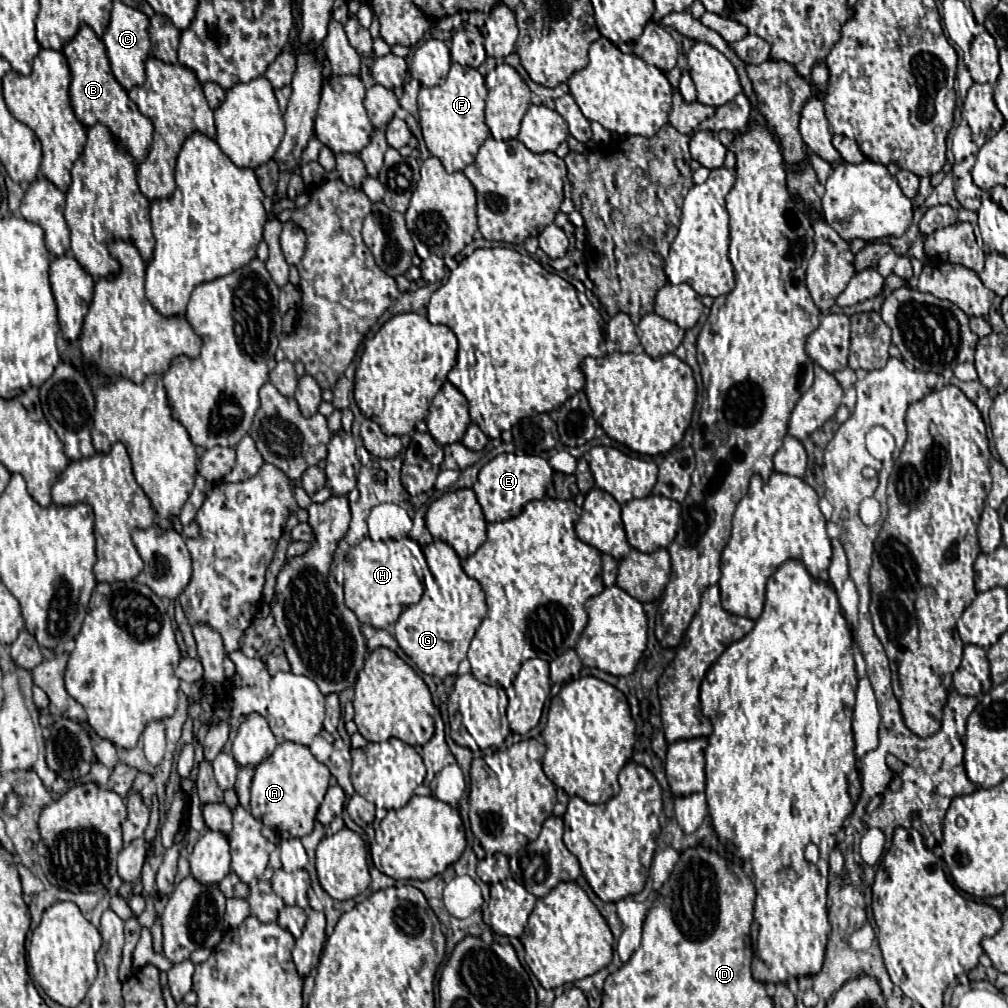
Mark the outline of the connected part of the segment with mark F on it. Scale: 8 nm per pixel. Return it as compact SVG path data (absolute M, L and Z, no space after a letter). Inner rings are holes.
M452 64L446 80L432 88L420 88L418 110L420 126L426 148L432 156L440 158L446 172L460 172L474 162L480 144L490 136L484 124L484 104L486 104L484 78L476 68Z

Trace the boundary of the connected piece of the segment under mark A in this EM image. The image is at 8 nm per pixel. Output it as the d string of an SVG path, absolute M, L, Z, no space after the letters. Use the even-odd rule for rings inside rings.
M280 742L276 750L260 766L256 766L252 780L250 812L264 824L262 834L274 844L284 838L302 838L310 834L318 806L328 790L328 782L330 770L318 762L304 744Z

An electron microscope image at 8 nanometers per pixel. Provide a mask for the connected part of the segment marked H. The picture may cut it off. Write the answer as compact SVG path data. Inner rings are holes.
M364 540L362 544L354 546L350 550L350 554L346 556L346 578L344 578L344 596L346 596L346 606L358 616L360 622L370 624L374 628L386 628L390 624L394 624L398 620L398 616L402 614L404 608L416 604L422 598L424 586L420 582L420 578L414 572L412 566L412 554L410 550L398 542L398 540L390 540L390 542L380 542L374 544L372 540Z

